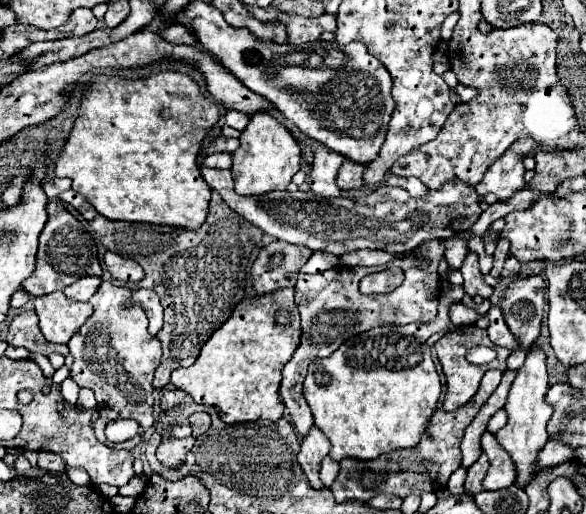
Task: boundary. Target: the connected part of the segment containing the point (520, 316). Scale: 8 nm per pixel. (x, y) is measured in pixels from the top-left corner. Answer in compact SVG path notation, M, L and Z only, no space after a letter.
M531 276L527 280L527 288L503 288L499 308L505 316L505 324L511 334L517 338L519 346L507 358L507 368L518 370L525 362L527 348L539 336L541 318L543 318L543 304L545 304L545 280L543 276Z

